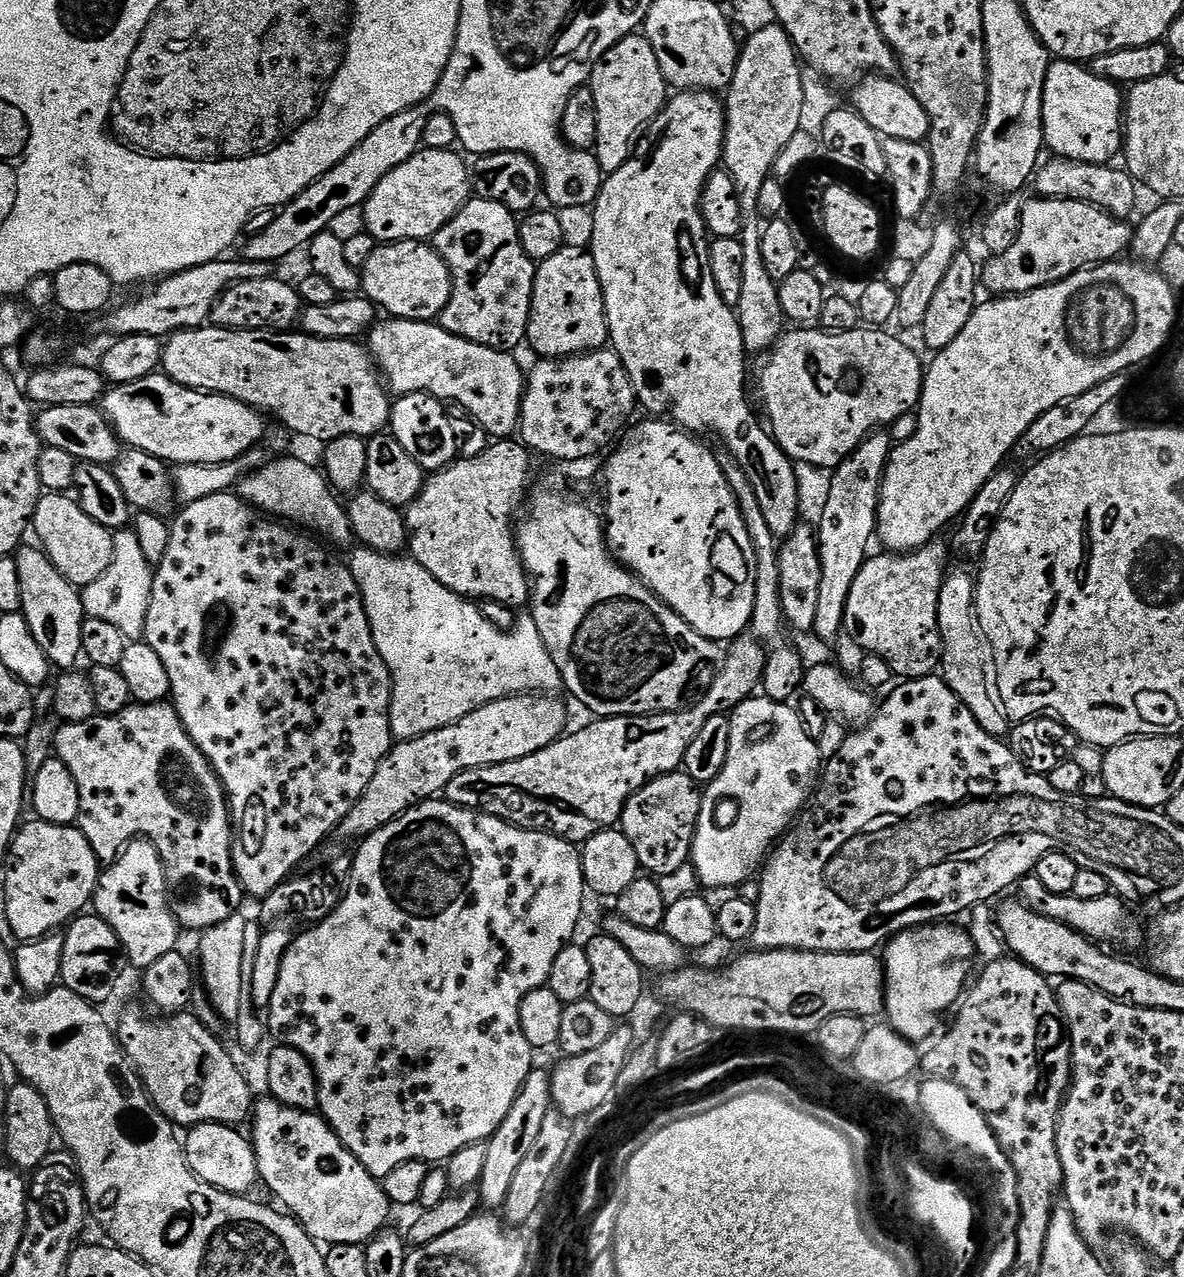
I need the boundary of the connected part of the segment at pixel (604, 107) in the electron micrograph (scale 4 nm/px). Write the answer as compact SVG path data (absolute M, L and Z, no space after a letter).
M633 34L623 36L597 62L590 77L590 87L594 106L598 106L598 138L594 155L601 173L611 174L628 161L634 151L634 141L664 109L670 96L670 85L658 66L658 58L654 58L650 42L642 34Z

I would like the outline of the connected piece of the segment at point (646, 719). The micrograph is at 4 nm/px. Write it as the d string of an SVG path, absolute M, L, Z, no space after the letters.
M755 638L744 639L731 641L720 671L712 679L710 687L691 706L681 708L678 712L653 712L650 716L605 716L593 719L593 724L588 724L577 732L569 731L550 746L526 758L482 766L458 774L458 778L454 778L454 782L444 788L443 799L449 804L457 804L459 808L487 812L489 816L507 820L517 828L547 830L553 836L573 842L589 840L596 832L611 829L619 821L626 802L636 791L650 781L665 776L667 772L677 771L683 765L690 742L694 742L698 730L702 730L702 726L706 726L710 718L731 713L755 693L752 691L760 688L766 652L761 641Z

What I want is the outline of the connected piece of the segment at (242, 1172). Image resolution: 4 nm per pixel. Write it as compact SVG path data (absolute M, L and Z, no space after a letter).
M193 1124L187 1129L188 1137L183 1137L184 1157L188 1169L199 1180L221 1188L223 1192L237 1194L251 1193L251 1188L258 1184L256 1170L256 1152L252 1141L231 1124Z

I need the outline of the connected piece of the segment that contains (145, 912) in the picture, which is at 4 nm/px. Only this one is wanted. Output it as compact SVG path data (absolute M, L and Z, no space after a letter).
M129 840L120 855L101 871L96 884L94 912L118 934L118 942L122 942L131 967L133 964L138 970L145 970L164 954L177 951L176 939L182 935L182 929L172 912L164 863L150 840Z

